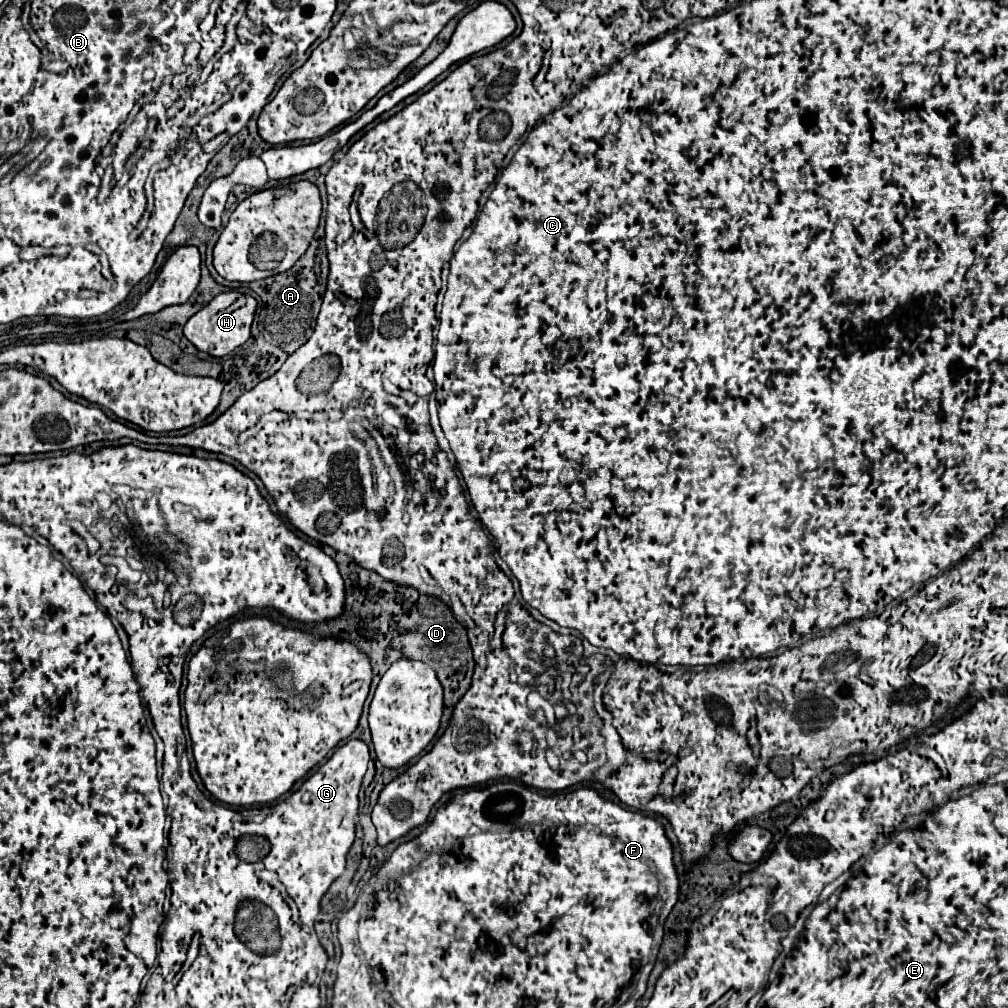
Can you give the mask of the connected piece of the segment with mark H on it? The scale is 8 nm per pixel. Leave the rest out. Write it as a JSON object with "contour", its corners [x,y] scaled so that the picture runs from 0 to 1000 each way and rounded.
{"contour":[[[225,290],[225,292],[217,292],[213,294],[203,306],[199,306],[195,312],[191,312],[188,315],[188,319],[184,321],[184,333],[186,337],[197,347],[197,349],[205,349],[209,353],[225,353],[227,349],[231,349],[233,345],[237,345],[239,341],[243,341],[249,333],[249,319],[253,315],[253,296],[245,294],[245,292],[237,292],[237,290]]]}

